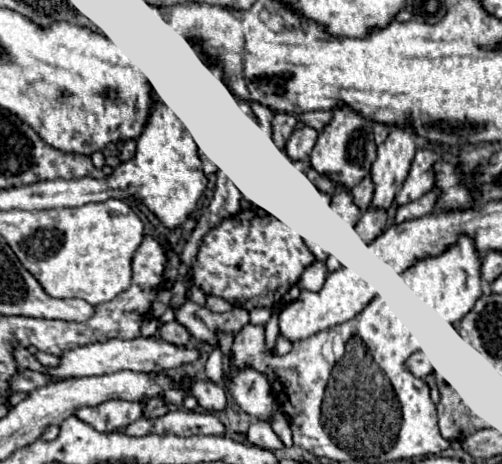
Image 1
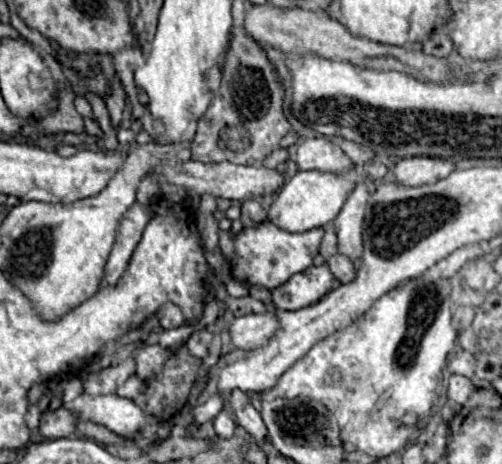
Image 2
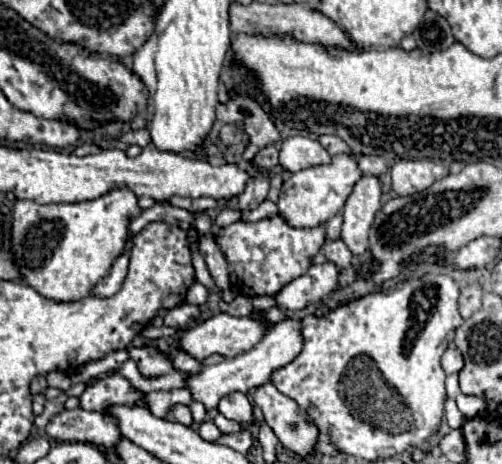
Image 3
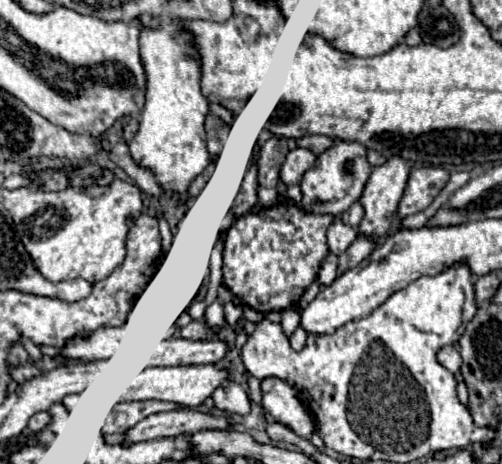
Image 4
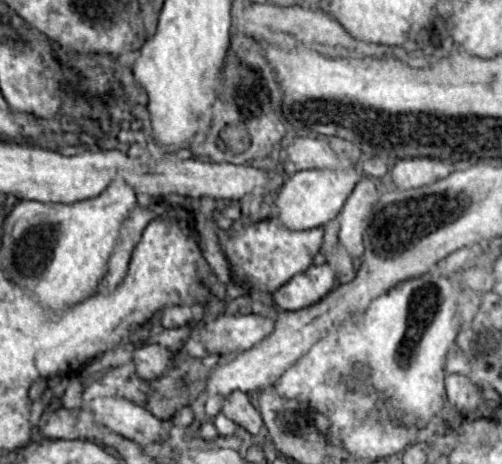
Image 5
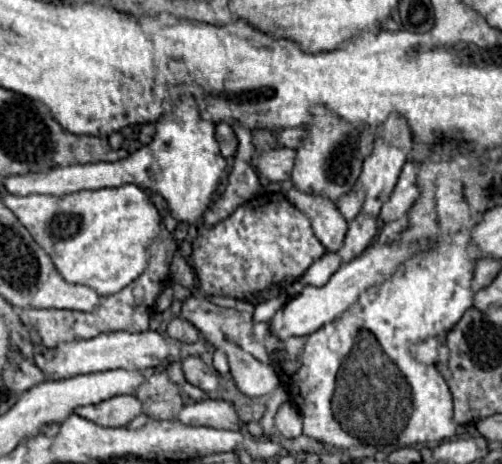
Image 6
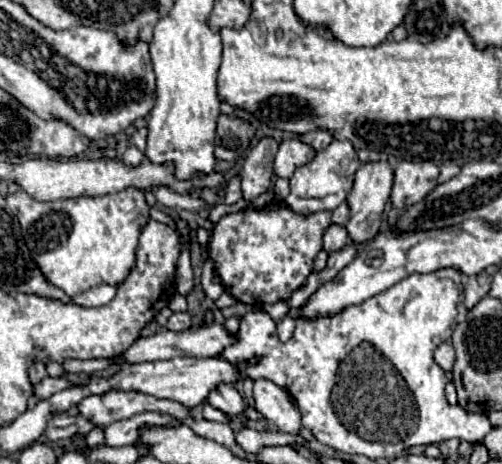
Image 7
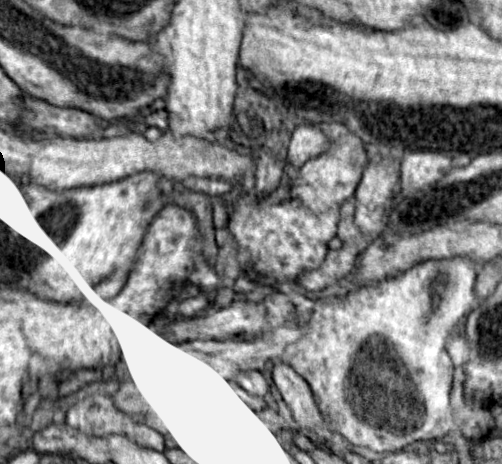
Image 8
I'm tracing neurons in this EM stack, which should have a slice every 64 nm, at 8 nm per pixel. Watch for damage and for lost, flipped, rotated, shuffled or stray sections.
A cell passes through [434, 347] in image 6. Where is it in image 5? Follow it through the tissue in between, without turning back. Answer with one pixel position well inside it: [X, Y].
[458, 362]

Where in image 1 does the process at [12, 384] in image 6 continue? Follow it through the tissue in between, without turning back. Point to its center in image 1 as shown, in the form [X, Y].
[25, 382]

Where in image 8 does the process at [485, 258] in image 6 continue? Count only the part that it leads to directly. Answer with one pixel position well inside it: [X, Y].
[489, 276]

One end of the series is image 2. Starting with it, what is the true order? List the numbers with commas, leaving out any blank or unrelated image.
2, 5, 3, 8, 7, 4, 1, 6

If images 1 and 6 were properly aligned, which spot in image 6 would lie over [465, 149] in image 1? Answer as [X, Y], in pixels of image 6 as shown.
[455, 159]

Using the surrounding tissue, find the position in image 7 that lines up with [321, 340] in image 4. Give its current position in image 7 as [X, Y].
[309, 334]

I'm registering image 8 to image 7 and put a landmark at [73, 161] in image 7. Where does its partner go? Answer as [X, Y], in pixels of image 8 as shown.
[90, 144]

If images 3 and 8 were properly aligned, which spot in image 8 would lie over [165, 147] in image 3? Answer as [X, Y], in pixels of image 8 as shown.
[185, 128]

